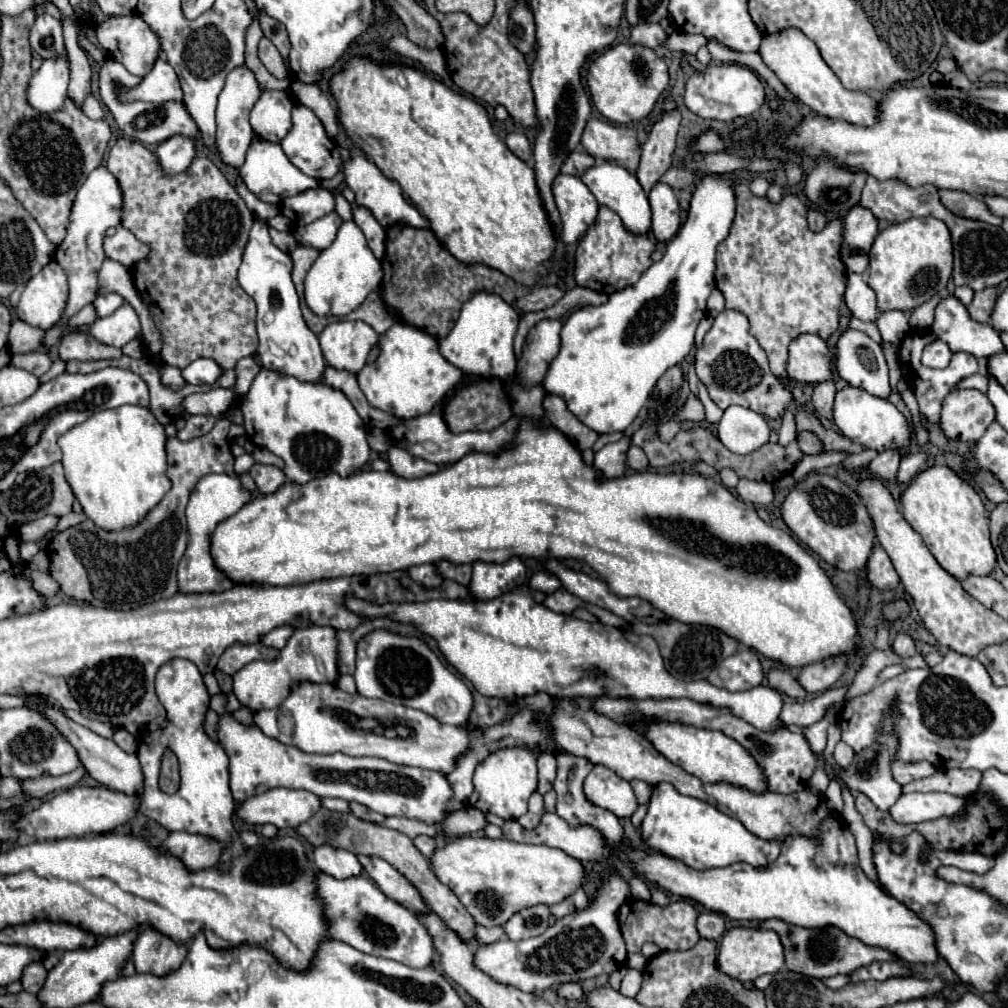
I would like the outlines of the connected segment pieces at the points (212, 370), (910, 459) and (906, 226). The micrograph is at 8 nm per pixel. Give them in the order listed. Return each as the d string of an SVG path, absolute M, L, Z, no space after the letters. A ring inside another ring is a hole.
M196 359L194 363L182 369L182 377L186 383L192 383L192 385L214 383L220 377L220 367L212 359Z
M916 453L916 455L904 457L904 459L900 461L900 469L898 469L896 475L898 483L900 483L900 485L910 483L910 481L916 477L916 473L922 469L924 463L926 463L926 455L924 455L924 453Z
M920 217L920 219L908 219L898 225L890 225L888 229L880 231L872 249L870 249L870 275L868 285L874 289L878 299L880 311L914 311L922 303L926 303L934 293L948 295L946 283L952 275L952 243L950 243L950 231L948 227L934 217Z

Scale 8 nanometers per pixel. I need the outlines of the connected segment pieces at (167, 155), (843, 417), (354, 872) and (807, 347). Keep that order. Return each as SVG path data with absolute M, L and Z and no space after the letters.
M174 135L158 145L156 155L158 155L166 175L176 175L192 163L192 159L196 155L196 143L198 143L196 137Z
M846 385L844 389L836 391L832 411L834 411L832 419L834 419L834 425L838 427L838 431L862 447L876 449L876 451L886 451L886 449L898 447L902 453L908 447L908 439L912 433L908 431L904 415L888 399L878 399L862 389Z
M316 847L312 859L322 873L332 875L334 879L350 879L362 875L362 865L350 851L334 847Z
M800 335L790 343L788 377L798 383L832 381L834 365L826 341L818 335Z

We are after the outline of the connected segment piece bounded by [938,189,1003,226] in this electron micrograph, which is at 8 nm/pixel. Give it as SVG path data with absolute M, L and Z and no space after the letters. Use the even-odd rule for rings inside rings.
M938 189L938 195L940 195L942 205L948 211L952 211L954 215L974 219L974 221L984 221L984 223L995 226L1001 226L1002 224L1002 218L994 217L990 211L986 211L986 205L978 197L974 197L970 193L952 191L952 189Z

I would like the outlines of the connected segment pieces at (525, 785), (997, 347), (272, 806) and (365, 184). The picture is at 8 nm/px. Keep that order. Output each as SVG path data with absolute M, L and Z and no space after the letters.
M506 747L490 753L474 771L474 793L470 805L484 813L496 813L504 819L518 819L528 811L528 799L536 791L538 771L536 755L522 747Z
M952 295L938 303L932 331L952 351L964 351L978 359L988 359L1006 349L1000 333L986 323L970 319L966 307Z
M276 787L254 795L254 799L246 799L238 809L238 817L252 825L272 823L278 829L296 829L320 807L320 797L310 791Z
M350 157L342 163L342 173L344 183L356 193L356 205L368 207L382 227L388 227L390 223L410 223L410 227L428 227L428 221L418 213L418 209L404 201L398 183L386 179L384 173L366 157Z

